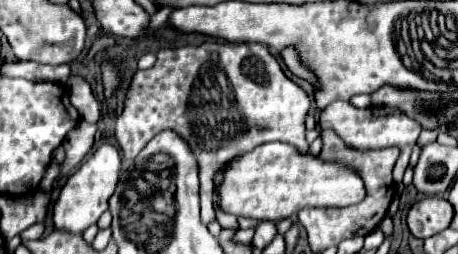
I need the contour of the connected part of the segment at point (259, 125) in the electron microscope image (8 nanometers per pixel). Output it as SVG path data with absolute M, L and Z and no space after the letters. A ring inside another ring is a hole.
M203 42L199 46L185 46L185 48L165 48L165 50L159 50L157 52L157 62L153 68L149 70L137 70L129 82L129 88L127 88L127 96L125 96L125 104L123 104L123 112L121 116L117 116L117 128L115 128L115 138L123 150L123 156L127 160L133 160L137 158L137 154L143 150L143 146L153 138L157 136L159 132L163 130L175 130L189 146L191 146L191 152L195 154L197 162L199 162L199 182L205 184L205 182L211 182L211 176L225 164L229 162L231 158L235 158L237 154L243 154L243 152L249 152L253 150L255 146L259 144L265 144L265 142L273 142L273 140L279 140L279 142L287 142L287 144L293 144L301 154L307 154L309 150L309 144L305 140L305 116L309 112L309 106L311 106L311 98L307 96L307 92L303 88L299 88L295 82L291 82L277 58L263 46L263 44L229 44L229 42Z

